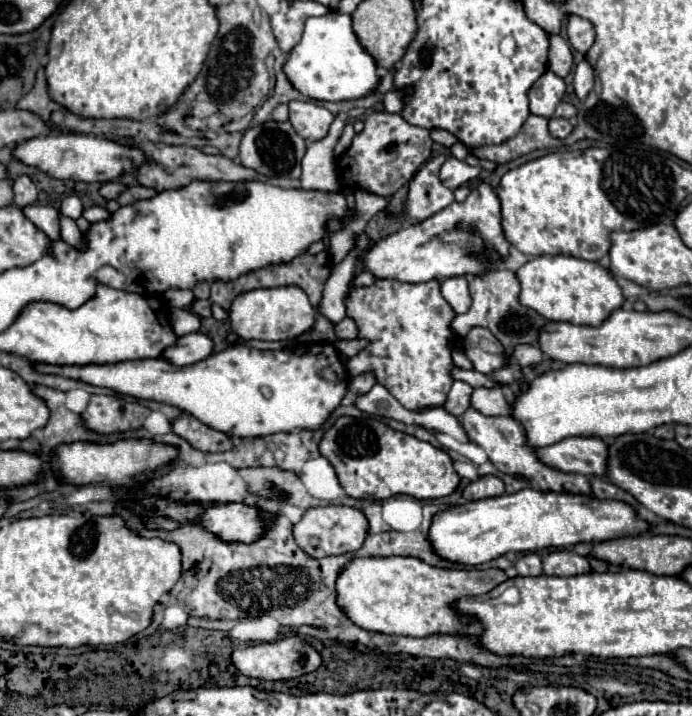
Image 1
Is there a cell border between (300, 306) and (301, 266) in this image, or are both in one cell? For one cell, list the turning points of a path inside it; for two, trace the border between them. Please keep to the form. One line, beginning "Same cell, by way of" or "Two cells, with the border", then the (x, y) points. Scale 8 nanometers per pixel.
Two cells, with the border (227, 312), (230, 310), (234, 299), (246, 291), (287, 286), (300, 287), (308, 296), (312, 307), (317, 310)

